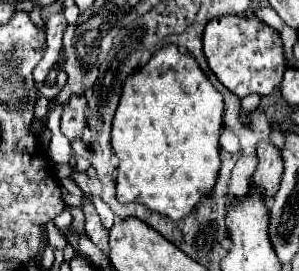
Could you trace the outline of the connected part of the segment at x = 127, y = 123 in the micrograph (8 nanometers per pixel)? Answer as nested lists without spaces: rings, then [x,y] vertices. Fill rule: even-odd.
[[[176,45],[162,47],[152,59],[136,69],[122,87],[122,97],[112,121],[112,147],[120,161],[116,197],[122,203],[142,203],[148,209],[170,219],[186,217],[196,203],[208,195],[216,183],[220,169],[220,127],[224,101],[190,53],[180,53]]]

